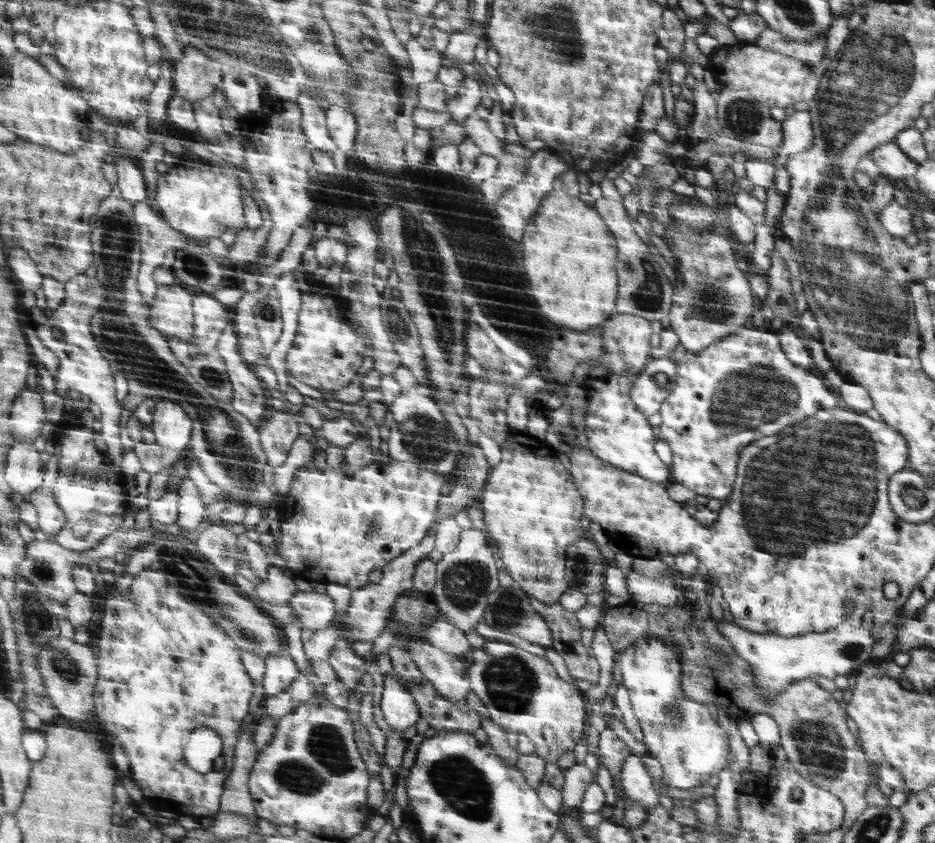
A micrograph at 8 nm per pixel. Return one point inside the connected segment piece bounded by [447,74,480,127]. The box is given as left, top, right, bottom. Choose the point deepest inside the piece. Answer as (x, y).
(463, 105)

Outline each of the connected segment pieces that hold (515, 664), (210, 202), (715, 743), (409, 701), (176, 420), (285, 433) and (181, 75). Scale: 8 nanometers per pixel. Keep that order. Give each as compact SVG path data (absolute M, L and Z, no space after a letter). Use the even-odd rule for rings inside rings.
M498 640L488 641L482 648L474 649L471 653L472 665L468 668L471 680L471 688L482 700L482 704L488 708L488 714L492 722L496 722L508 733L525 734L535 744L535 754L543 758L547 763L556 763L558 758L572 750L579 738L584 736L586 728L586 710L584 710L584 698L575 686L564 682L554 666L546 662L544 658L530 654L522 648L516 648L508 642Z
M184 161L180 166L171 166L166 174L159 175L155 202L173 228L188 237L207 241L220 238L230 229L236 234L246 229L246 207L242 203L241 188L243 186L238 174L232 168L208 163L204 166L190 166Z
M656 637L639 639L630 647L626 648L617 660L618 667L622 671L622 684L629 692L630 702L636 719L640 724L644 735L643 742L648 750L648 754L657 758L660 762L663 775L661 780L668 786L674 788L696 788L702 786L704 780L708 780L712 774L719 774L720 770L726 766L726 756L728 756L728 735L710 716L708 708L700 701L691 699L683 689L683 669L681 668L682 651L678 647L670 647L664 641ZM678 706L680 723L672 721L668 714L670 708Z
M385 675L380 708L384 720L394 731L406 730L421 719L421 712L414 696L392 675Z
M160 399L157 404L153 432L156 442L169 449L185 451L191 446L195 422L190 413L177 402Z
M289 410L275 411L270 420L259 426L261 447L267 454L267 460L276 469L284 464L293 442L299 437L299 426Z
M187 45L185 55L174 62L175 67L175 94L188 97L190 102L198 102L202 98L210 97L216 94L218 84L224 80L224 70L218 60L212 60L203 50L196 48L194 45Z

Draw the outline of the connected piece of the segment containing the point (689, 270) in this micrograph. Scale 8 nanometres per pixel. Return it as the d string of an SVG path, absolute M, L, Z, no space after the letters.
M672 214L674 225L666 228L664 237L669 249L676 255L678 268L684 278L682 283L677 275L674 312L670 312L668 326L679 336L680 344L692 352L700 352L720 338L734 334L738 328L750 322L754 312L750 284L736 268L736 258L732 252L732 244L735 243L718 231L718 224L722 224L720 219L718 216L712 227L689 228L673 218Z

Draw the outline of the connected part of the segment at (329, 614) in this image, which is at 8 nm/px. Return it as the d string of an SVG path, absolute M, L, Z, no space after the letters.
M299 591L287 604L294 610L301 629L322 630L332 624L336 608L326 594Z

